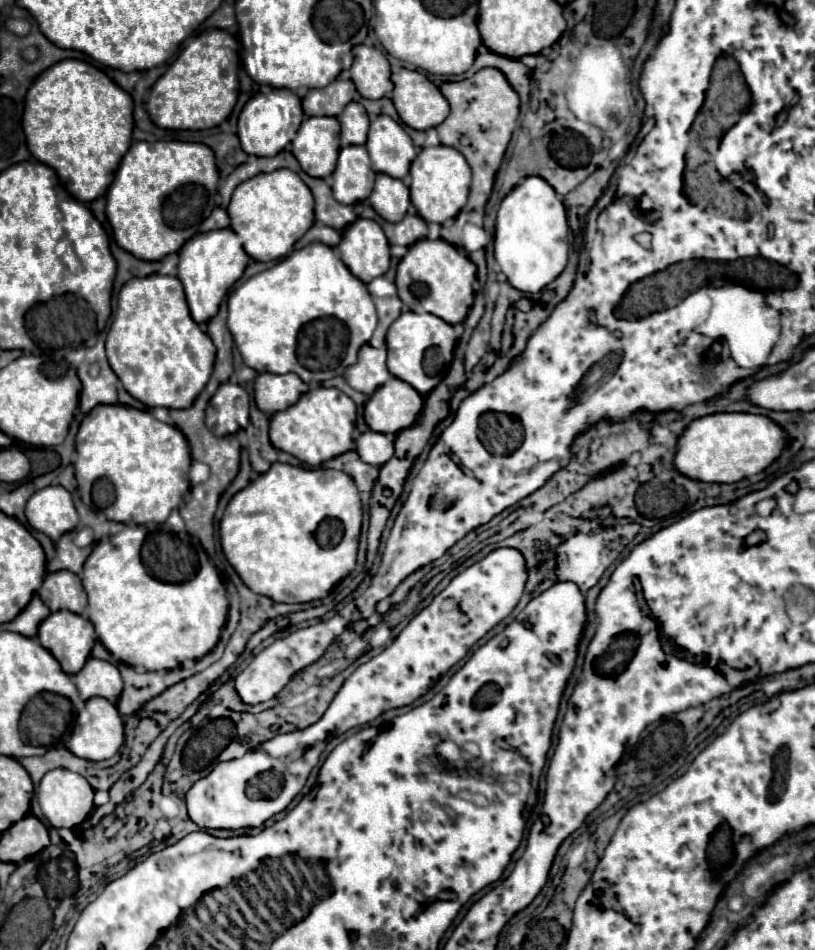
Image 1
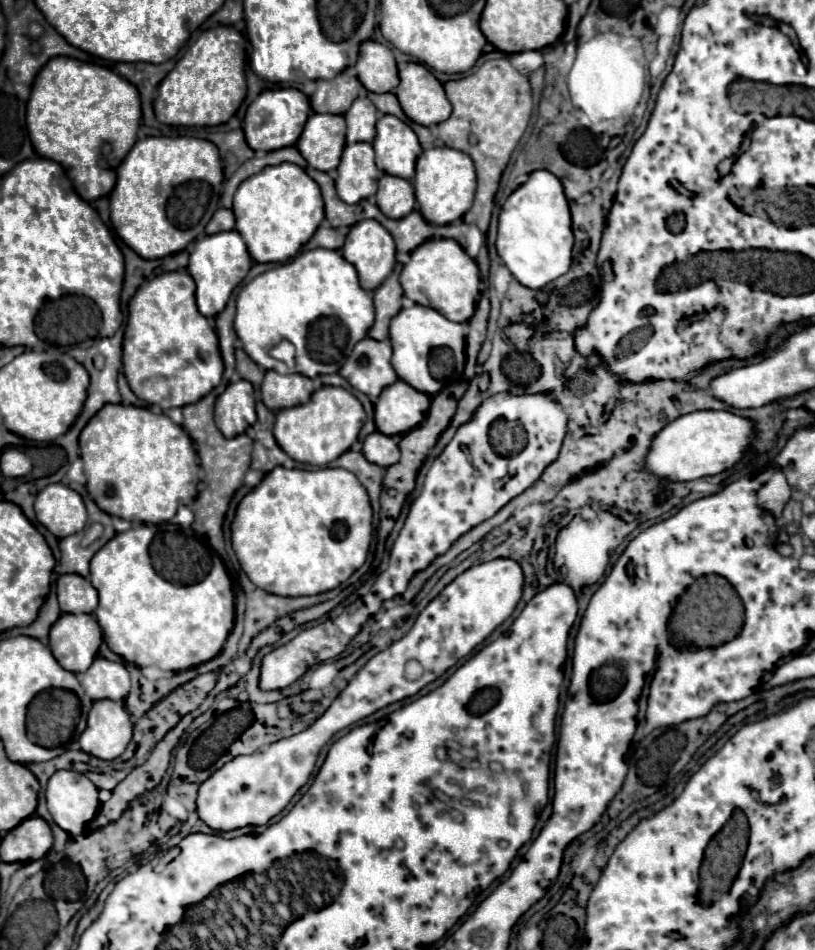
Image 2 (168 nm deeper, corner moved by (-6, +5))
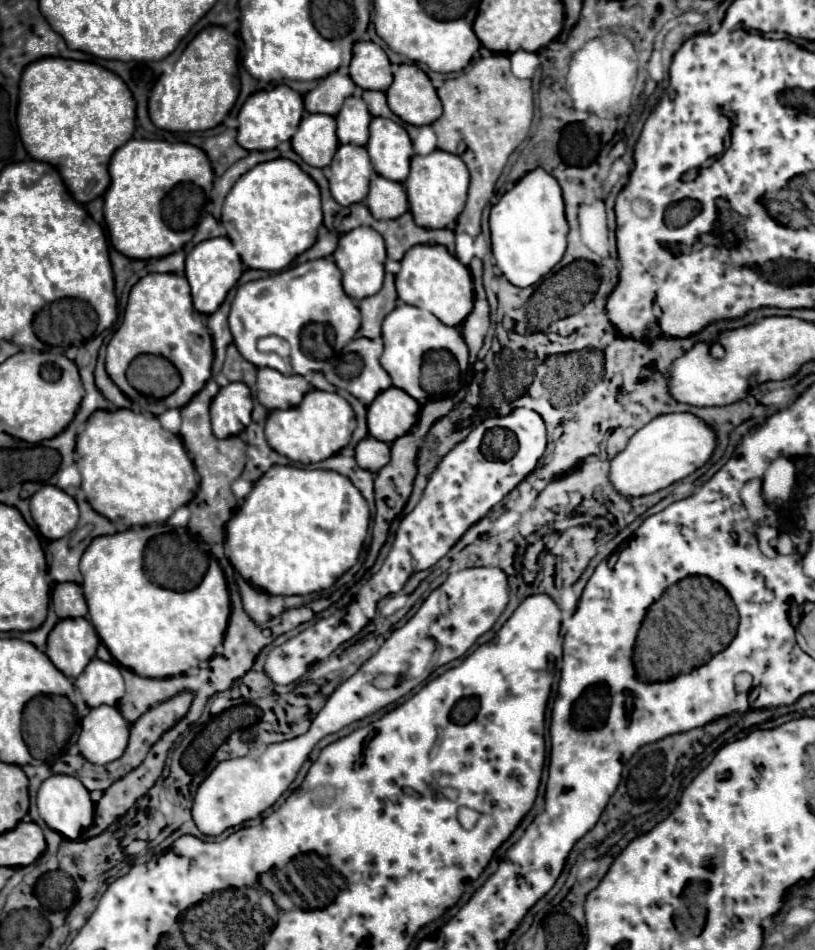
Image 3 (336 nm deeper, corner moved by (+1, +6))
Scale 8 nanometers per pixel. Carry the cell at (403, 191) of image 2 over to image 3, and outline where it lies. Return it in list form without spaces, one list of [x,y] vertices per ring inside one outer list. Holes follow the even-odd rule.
[[[374,176],[370,182],[366,204],[372,216],[378,216],[380,220],[392,220],[402,216],[402,212],[408,212],[408,196],[404,186],[384,176]]]

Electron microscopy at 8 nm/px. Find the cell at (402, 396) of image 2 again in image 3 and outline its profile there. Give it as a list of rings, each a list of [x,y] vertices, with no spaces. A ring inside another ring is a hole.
[[[396,386],[380,392],[368,406],[368,432],[376,440],[394,442],[410,432],[418,420],[420,404]]]

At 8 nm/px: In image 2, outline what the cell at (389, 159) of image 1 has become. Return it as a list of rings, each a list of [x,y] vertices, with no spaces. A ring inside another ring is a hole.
[[[393,115],[379,117],[373,149],[376,166],[383,173],[405,179],[415,177],[415,161],[421,155],[421,145],[405,121]]]

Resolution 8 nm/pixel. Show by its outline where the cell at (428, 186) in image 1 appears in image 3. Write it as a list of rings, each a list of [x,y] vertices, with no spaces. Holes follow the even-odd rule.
[[[434,150],[426,156],[414,156],[410,164],[410,176],[406,180],[406,192],[410,202],[410,212],[414,222],[422,228],[446,228],[446,224],[454,222],[466,204],[468,192],[468,170],[460,156]]]

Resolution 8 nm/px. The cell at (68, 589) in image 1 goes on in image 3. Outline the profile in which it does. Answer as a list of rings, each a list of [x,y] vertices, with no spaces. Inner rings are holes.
[[[62,582],[56,584],[52,592],[52,602],[58,618],[78,618],[88,614],[88,604],[84,598],[84,592],[74,582]]]

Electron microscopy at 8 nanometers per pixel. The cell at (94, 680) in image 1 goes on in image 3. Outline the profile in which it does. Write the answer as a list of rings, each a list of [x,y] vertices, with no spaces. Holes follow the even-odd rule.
[[[100,658],[90,660],[84,672],[74,678],[78,692],[82,694],[88,706],[116,706],[118,700],[124,696],[124,678],[120,668],[112,662],[104,662]]]

